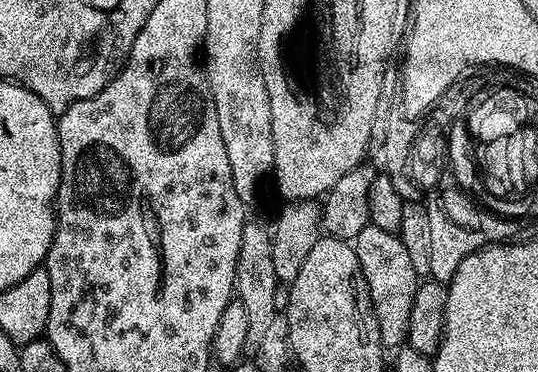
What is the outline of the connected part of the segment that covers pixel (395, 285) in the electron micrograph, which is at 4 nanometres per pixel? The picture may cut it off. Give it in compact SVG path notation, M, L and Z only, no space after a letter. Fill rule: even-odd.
M370 223L362 227L362 231L358 231L354 248L358 255L358 263L362 267L362 275L366 279L372 310L378 319L380 344L385 350L395 351L408 340L410 310L414 307L414 295L418 284L414 266L410 264L410 255L406 247L402 247L399 235L382 231L382 227L374 227Z

